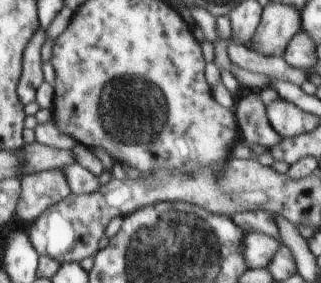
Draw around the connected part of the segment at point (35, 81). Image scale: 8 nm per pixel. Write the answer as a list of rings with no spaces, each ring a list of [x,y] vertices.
[[[41,27],[34,33],[22,57],[22,74],[17,85],[17,93],[23,105],[35,101],[35,92],[44,81],[41,62],[41,45],[46,41],[46,33]]]

